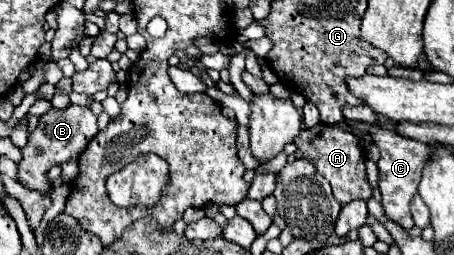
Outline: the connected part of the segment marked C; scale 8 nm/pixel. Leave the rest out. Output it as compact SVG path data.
M375 126L375 128L381 130L381 134L377 134L377 140L375 140L375 136L371 136L371 138L377 144L377 148L381 150L377 170L379 170L379 190L381 190L381 196L383 196L381 204L383 204L385 216L389 220L397 222L403 230L411 230L415 224L413 224L413 218L411 218L411 212L409 212L409 204L411 204L411 198L417 194L417 186L419 186L419 180L421 180L423 166L431 156L431 146L427 146L423 142L417 142L417 140L397 136L393 130L387 130L387 128L381 128L381 126Z

